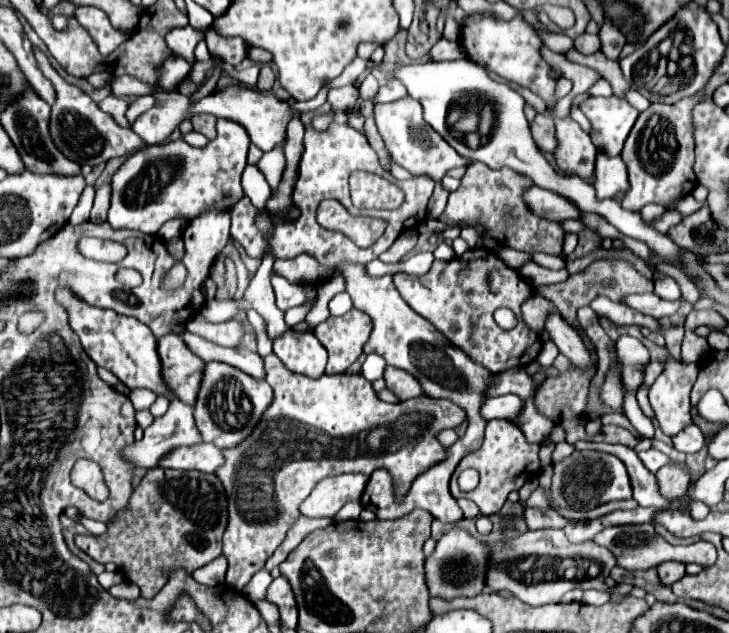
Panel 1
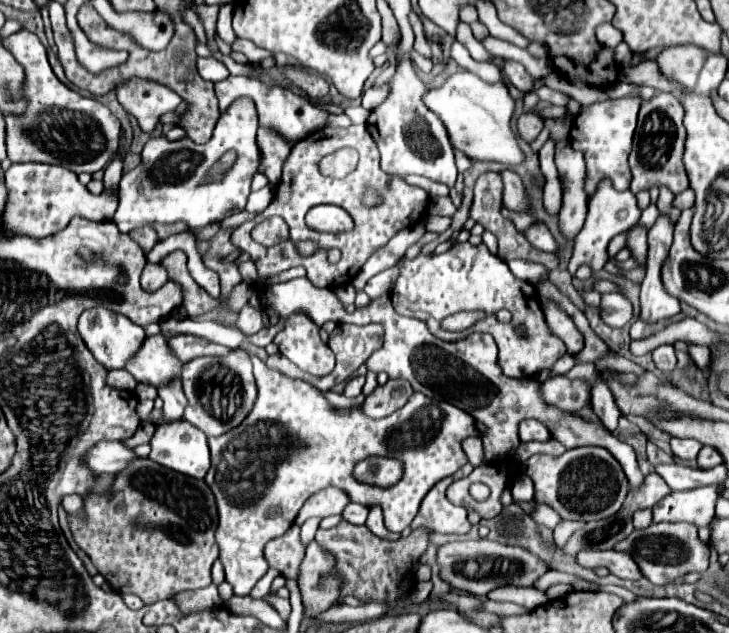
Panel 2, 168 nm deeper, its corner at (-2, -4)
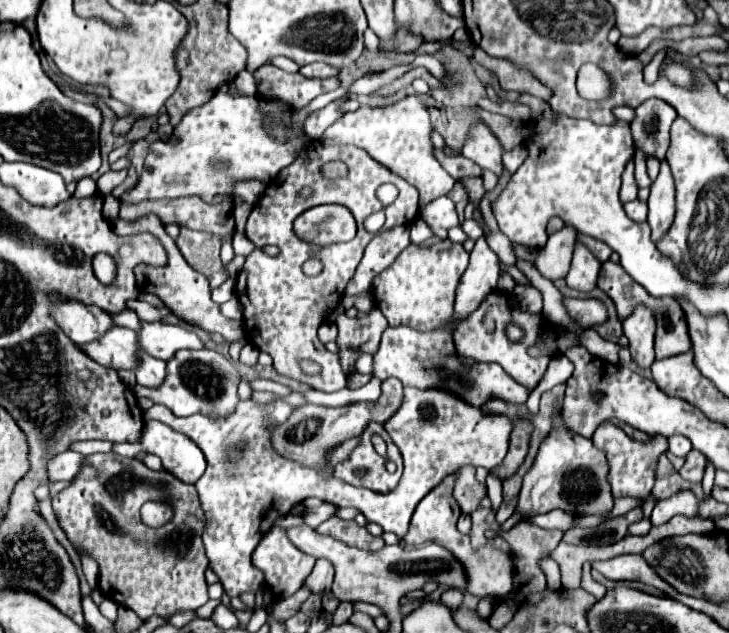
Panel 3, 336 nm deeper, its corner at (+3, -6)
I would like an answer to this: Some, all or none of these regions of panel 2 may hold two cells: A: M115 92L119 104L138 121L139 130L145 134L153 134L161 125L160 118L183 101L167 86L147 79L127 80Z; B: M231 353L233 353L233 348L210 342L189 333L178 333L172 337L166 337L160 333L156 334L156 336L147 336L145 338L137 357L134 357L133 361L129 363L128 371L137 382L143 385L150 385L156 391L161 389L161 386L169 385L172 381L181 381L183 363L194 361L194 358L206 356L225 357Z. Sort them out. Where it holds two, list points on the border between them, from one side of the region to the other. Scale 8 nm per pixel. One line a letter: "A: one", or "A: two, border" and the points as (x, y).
A: one
B: two, border (167, 337), (169, 347), (182, 363)

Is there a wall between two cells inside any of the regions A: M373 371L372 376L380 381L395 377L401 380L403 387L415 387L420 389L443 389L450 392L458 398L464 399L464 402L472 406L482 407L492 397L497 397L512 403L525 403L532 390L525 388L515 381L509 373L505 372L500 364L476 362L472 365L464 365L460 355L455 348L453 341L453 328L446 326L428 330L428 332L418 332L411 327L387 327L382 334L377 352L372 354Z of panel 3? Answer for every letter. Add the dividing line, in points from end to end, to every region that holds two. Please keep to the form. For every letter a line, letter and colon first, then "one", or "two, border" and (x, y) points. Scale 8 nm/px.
A: one

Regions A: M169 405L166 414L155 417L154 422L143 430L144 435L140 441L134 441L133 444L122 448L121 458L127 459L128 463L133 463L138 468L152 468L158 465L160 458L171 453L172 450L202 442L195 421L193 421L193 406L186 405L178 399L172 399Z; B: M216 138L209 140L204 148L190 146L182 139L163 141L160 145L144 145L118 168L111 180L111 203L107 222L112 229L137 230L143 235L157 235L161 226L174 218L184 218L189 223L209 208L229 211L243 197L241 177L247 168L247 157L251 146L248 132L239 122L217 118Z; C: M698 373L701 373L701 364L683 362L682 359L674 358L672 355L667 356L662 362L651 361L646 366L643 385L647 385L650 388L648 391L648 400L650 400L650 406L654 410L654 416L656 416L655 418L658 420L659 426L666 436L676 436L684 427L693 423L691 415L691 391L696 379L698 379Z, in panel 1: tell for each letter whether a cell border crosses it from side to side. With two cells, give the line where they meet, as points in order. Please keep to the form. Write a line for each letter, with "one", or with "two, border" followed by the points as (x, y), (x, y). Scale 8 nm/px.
A: one
B: one
C: two, border (663, 361), (663, 370), (649, 386)

